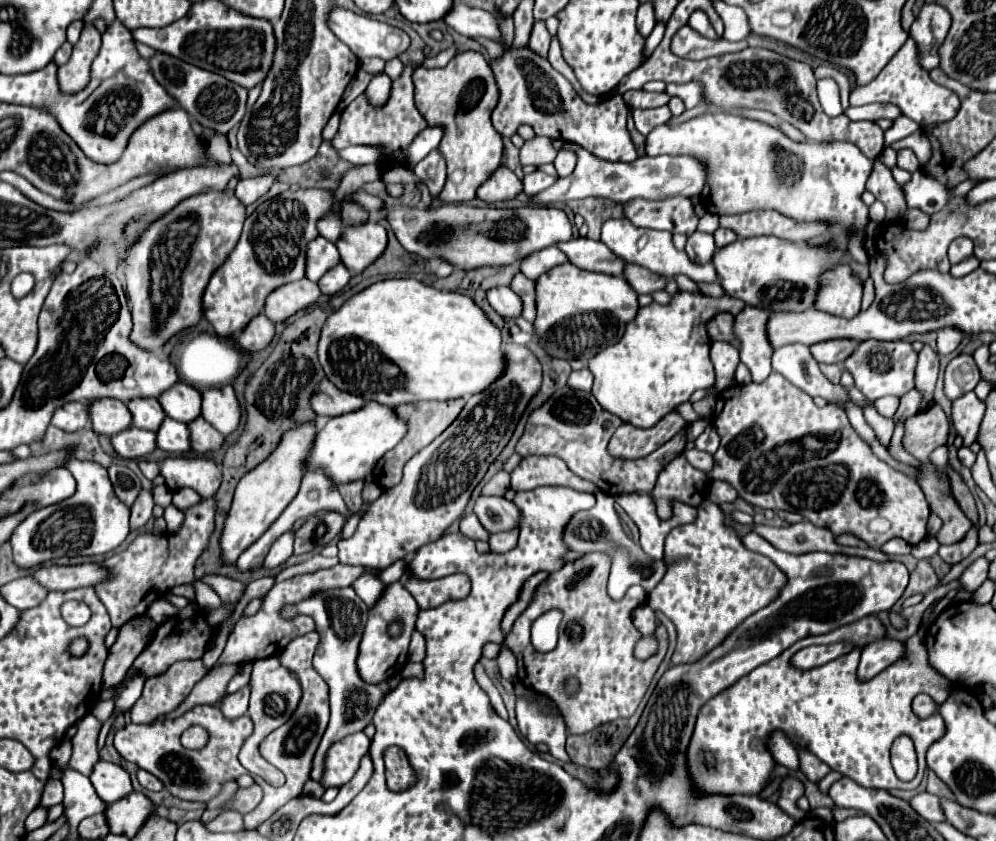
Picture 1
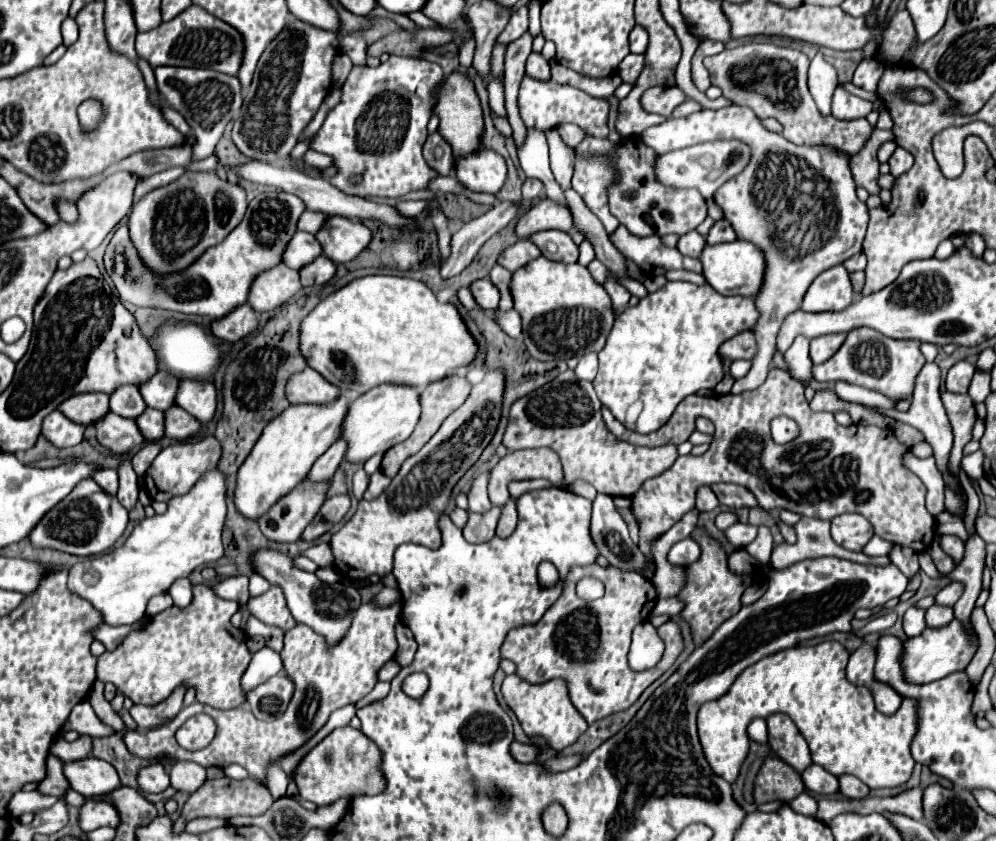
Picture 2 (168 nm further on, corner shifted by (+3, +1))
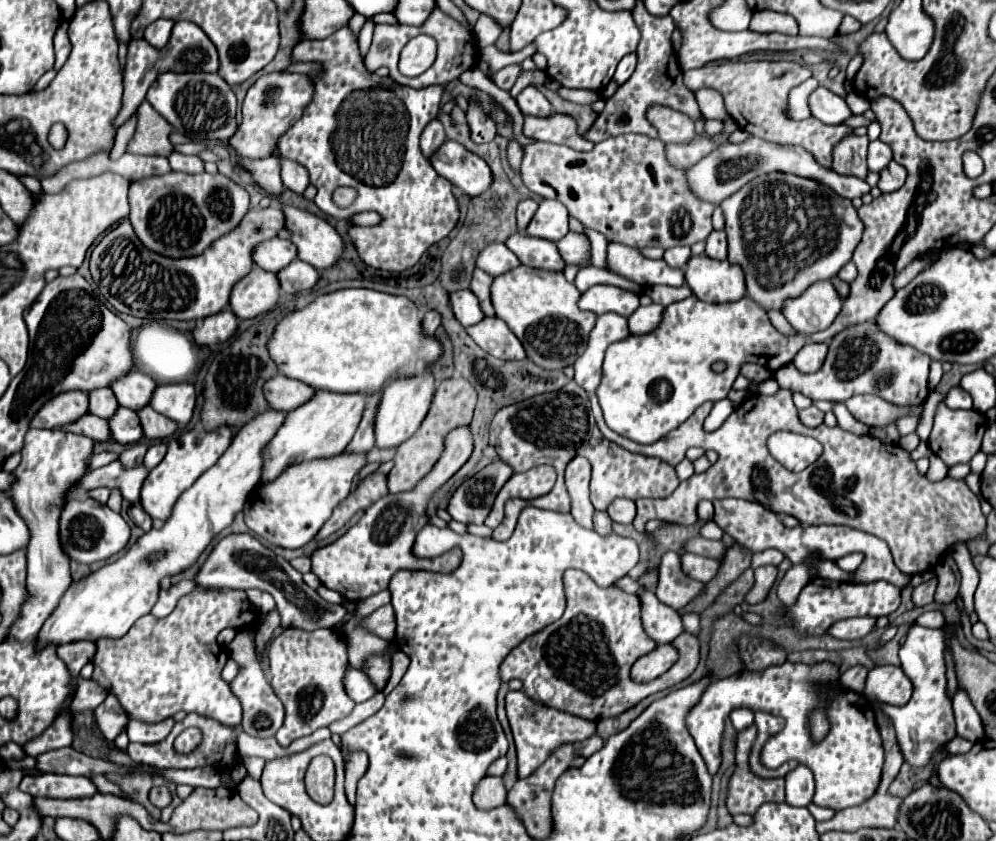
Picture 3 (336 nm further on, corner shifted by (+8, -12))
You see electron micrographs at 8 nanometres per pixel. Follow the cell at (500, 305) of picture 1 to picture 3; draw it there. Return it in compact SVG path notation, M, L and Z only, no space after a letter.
M469 289L467 291L459 291L459 293L451 293L449 295L449 301L451 301L451 307L453 307L455 317L459 319L459 323L463 327L471 327L477 321L483 321L485 319L485 313L481 311L479 299Z

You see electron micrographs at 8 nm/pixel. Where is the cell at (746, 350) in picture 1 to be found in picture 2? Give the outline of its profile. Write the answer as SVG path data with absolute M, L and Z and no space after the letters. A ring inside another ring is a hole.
M724 106L720 110L700 110L696 114L690 114L686 118L668 118L660 126L652 126L642 132L640 136L644 144L654 148L658 154L666 154L672 150L680 150L686 146L694 146L698 142L712 142L712 140L728 140L736 138L746 142L752 148L750 164L732 180L728 180L716 194L716 204L724 210L724 218L732 224L736 236L740 240L748 240L756 244L764 252L766 270L764 270L764 288L756 296L756 308L760 310L760 320L756 328L752 330L758 342L758 354L752 358L750 372L736 380L732 386L732 394L740 394L746 390L756 390L770 370L772 356L776 352L776 336L780 330L780 324L784 322L784 316L796 312L802 304L802 298L812 284L812 280L822 274L824 270L842 264L850 256L862 252L862 240L868 226L868 208L862 200L856 196L856 184L852 180L852 172L848 166L848 154L836 152L832 148L820 146L820 148L808 148L808 146L796 146L790 144L784 136L768 132L762 122L756 118L756 114L750 108L744 106ZM766 160L766 178L760 174L760 190L758 190L758 170L762 172Z

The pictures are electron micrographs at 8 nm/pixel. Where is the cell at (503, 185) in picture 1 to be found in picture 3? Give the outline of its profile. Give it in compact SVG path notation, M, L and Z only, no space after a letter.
M445 141L439 153L431 157L431 165L441 177L459 187L471 199L491 187L491 167L457 141Z

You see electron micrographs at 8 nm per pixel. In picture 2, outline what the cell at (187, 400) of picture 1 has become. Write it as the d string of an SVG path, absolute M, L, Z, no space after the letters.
M158 370L156 376L152 376L152 380L146 380L144 384L140 384L138 390L140 390L146 406L164 412L166 408L170 408L174 404L174 396L178 390L178 378L164 370Z

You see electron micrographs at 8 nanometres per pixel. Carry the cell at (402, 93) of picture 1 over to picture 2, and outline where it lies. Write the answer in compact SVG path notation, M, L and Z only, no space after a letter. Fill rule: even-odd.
M390 56L390 62L380 64L378 68L370 66L352 66L344 86L340 102L332 108L336 112L328 112L322 128L310 142L310 148L332 156L336 166L336 176L330 178L330 184L340 188L344 194L356 194L360 198L400 198L412 190L428 188L428 182L438 176L434 168L430 168L422 156L422 144L428 136L426 124L432 116L434 104L438 100L438 88L444 82L442 68L428 60ZM352 174L362 174L364 180L360 186L348 186L348 178Z

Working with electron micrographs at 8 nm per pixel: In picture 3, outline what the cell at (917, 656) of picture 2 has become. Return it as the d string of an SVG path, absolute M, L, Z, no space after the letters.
M881 665L869 671L865 695L869 699L887 701L889 705L905 705L913 695L913 683L899 665Z

